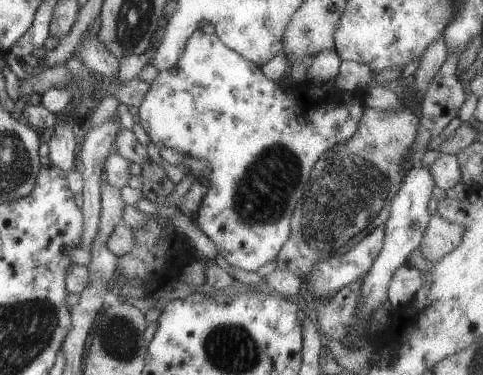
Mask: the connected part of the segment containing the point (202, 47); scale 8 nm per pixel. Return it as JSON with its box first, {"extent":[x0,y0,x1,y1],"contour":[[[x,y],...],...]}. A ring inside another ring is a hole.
{"extent":[137,29,364,271],"contour":[[[196,29],[186,39],[176,62],[169,69],[161,70],[156,75],[142,102],[137,106],[140,126],[148,135],[149,142],[152,142],[156,148],[172,148],[172,150],[176,150],[184,156],[208,162],[208,166],[210,166],[210,173],[207,176],[208,188],[202,195],[202,200],[200,200],[197,211],[193,214],[192,220],[212,240],[217,253],[224,258],[230,267],[255,271],[266,262],[275,260],[288,238],[290,217],[297,212],[299,202],[306,197],[309,172],[312,170],[312,166],[328,149],[335,144],[347,141],[354,134],[364,108],[363,94],[361,91],[341,91],[336,88],[333,80],[327,80],[319,85],[310,85],[304,80],[300,83],[292,82],[290,86],[281,87],[278,82],[268,80],[254,63],[244,60],[227,46],[222,46],[222,41],[217,35],[205,34],[200,29]]]}

